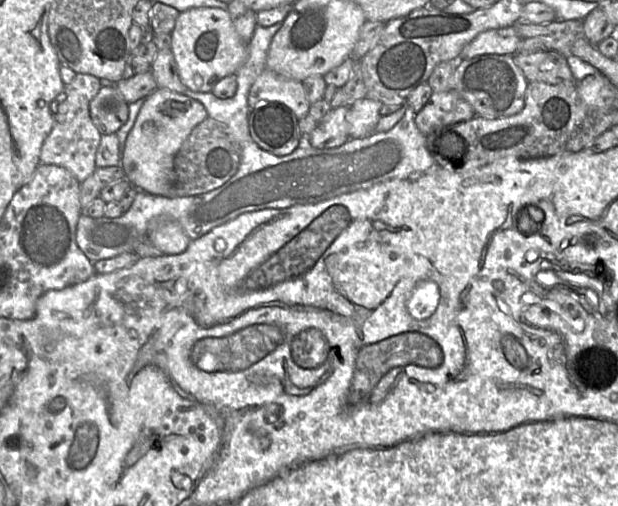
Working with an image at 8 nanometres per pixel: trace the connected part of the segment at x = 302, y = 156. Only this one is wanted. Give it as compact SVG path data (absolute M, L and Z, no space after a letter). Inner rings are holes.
M282 23L269 27L256 26L248 43L247 59L236 73L238 87L233 97L220 99L212 92L190 92L190 97L205 107L209 117L230 128L240 145L241 160L237 172L221 187L201 195L166 198L137 190L131 208L117 218L92 218L83 212L77 223L76 242L91 262L133 252L136 241L147 238L147 234L162 221L179 222L192 241L243 213L316 204L346 193L368 189L381 182L409 179L436 165L427 149L427 137L416 126L417 113L410 106L403 118L389 131L374 133L367 138L350 138L340 147L316 149L309 144L301 144L284 156L276 156L260 148L249 132L248 95L257 77L266 69L269 47L281 26Z

